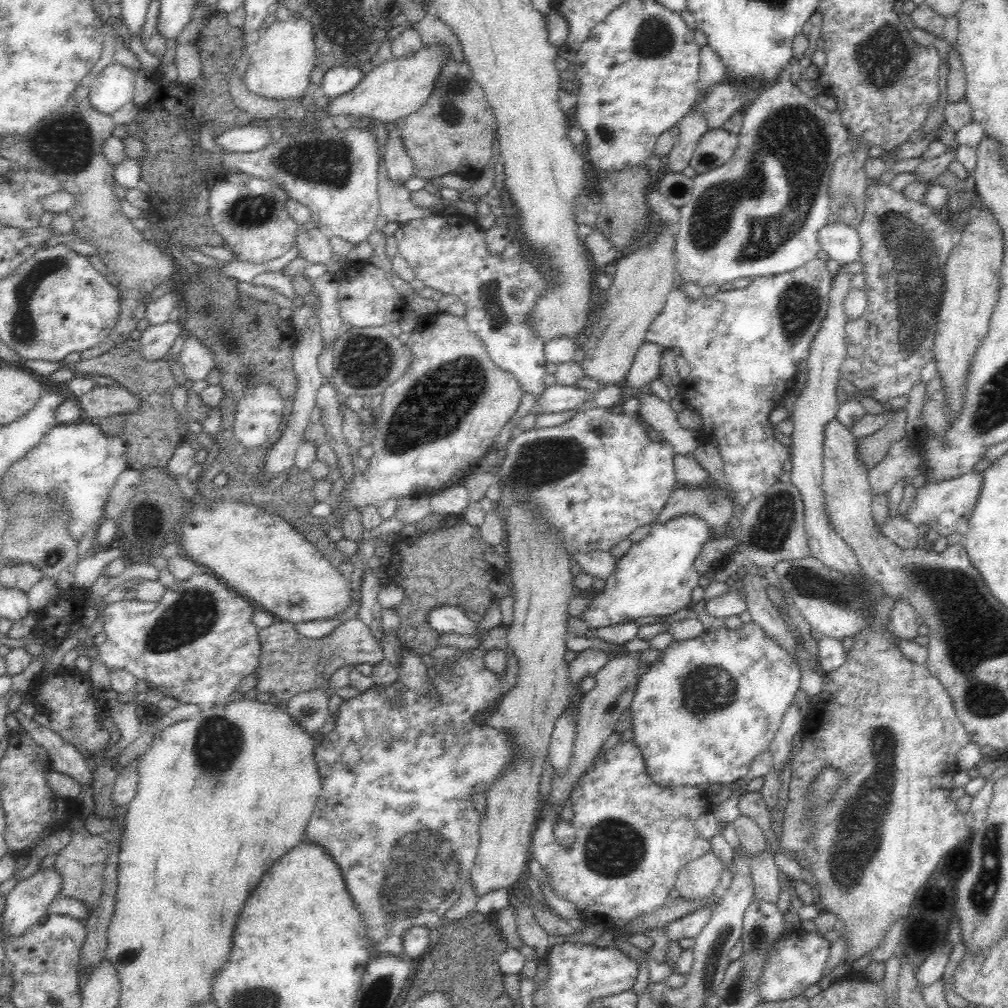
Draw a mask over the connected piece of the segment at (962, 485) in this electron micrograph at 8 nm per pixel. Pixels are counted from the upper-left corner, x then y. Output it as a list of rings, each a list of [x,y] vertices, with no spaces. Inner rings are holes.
[[[966,473],[950,480],[930,482],[926,480],[924,486],[916,488],[916,496],[906,512],[900,516],[918,528],[930,528],[934,536],[947,537],[953,532],[962,535],[968,531],[968,520],[980,495],[982,473]]]

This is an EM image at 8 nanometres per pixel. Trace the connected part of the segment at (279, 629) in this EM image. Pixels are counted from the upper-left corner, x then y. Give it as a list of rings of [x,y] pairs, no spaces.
[[[358,617],[338,624],[330,634],[322,638],[303,637],[295,629],[295,625],[278,620],[258,629],[256,637],[260,642],[259,664],[254,673],[256,692],[270,693],[271,702],[280,704],[286,704],[295,694],[309,690],[321,690],[332,702],[337,701],[339,696],[352,698],[356,696],[356,687],[332,687],[332,675],[346,664],[374,665],[384,659],[379,640],[373,635],[370,627]]]

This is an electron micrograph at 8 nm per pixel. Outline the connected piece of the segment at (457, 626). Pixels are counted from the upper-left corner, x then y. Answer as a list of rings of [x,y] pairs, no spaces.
[[[436,606],[426,616],[426,621],[432,630],[458,632],[458,634],[474,634],[476,623],[464,615],[464,609],[456,606]]]

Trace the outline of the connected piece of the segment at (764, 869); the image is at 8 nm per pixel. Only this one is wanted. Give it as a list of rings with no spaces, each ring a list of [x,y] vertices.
[[[766,851],[750,857],[750,861],[752,861],[750,871],[752,871],[754,900],[776,904],[781,893],[781,882],[774,858]]]

